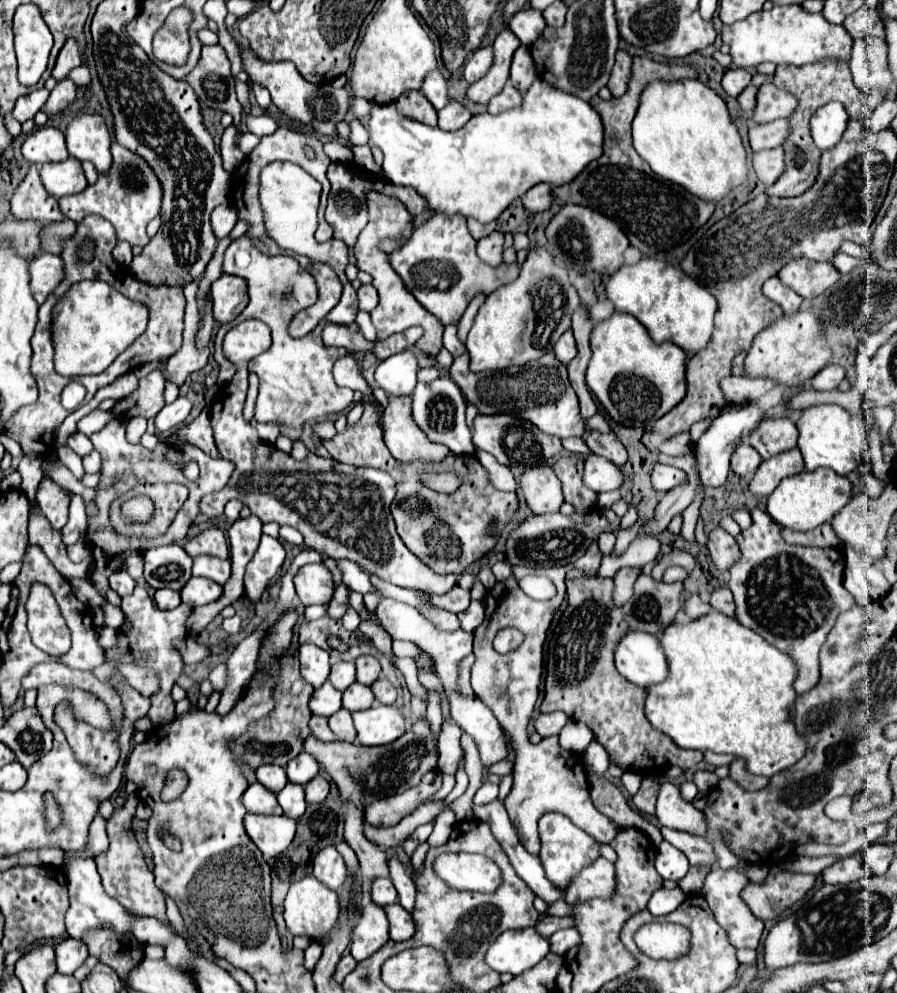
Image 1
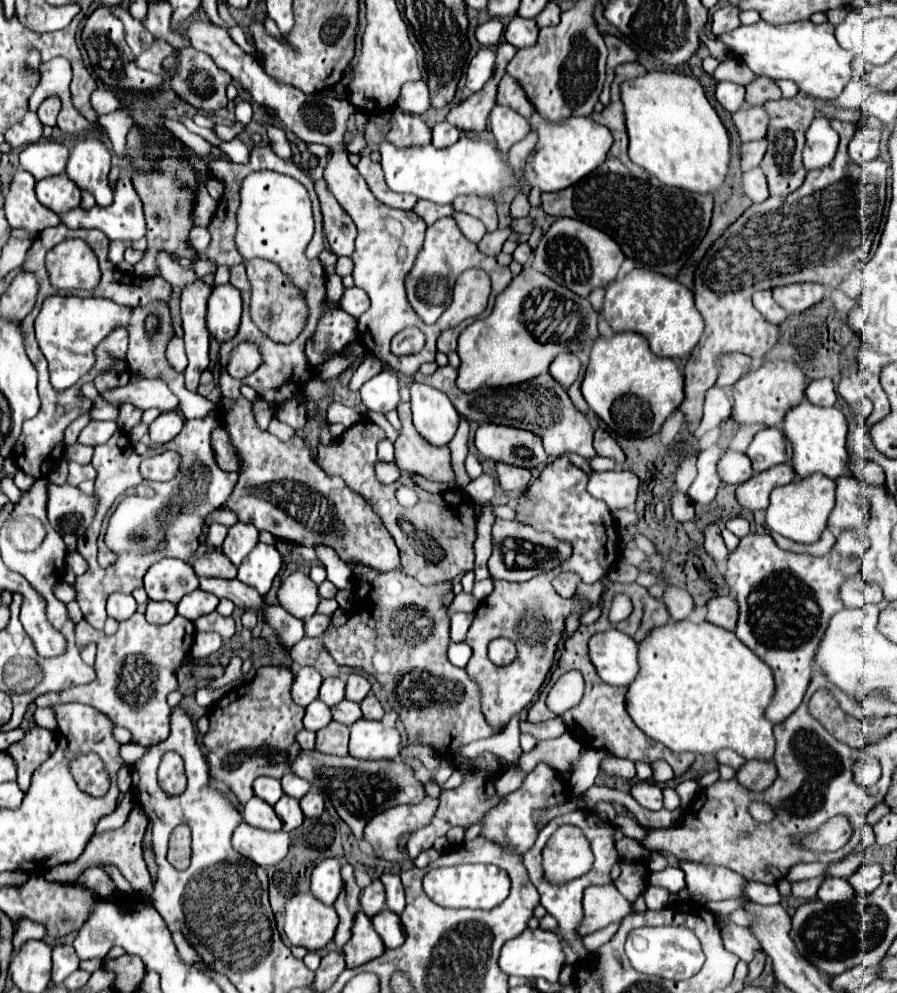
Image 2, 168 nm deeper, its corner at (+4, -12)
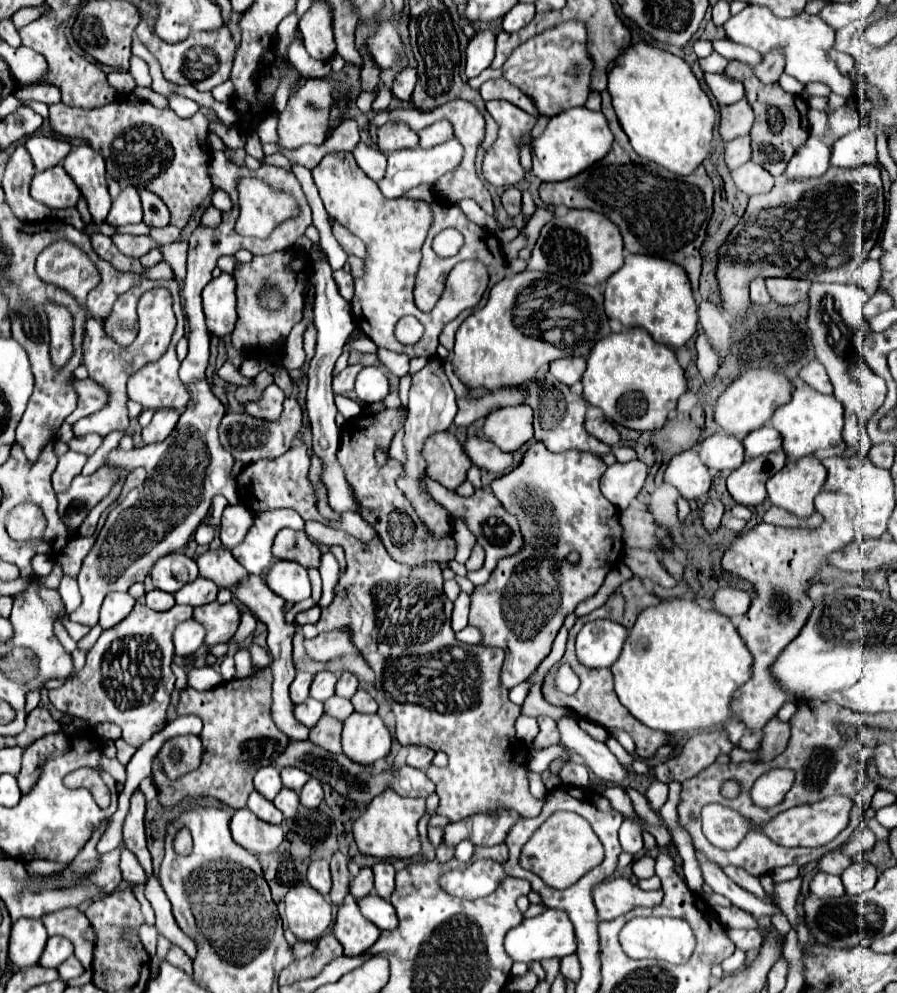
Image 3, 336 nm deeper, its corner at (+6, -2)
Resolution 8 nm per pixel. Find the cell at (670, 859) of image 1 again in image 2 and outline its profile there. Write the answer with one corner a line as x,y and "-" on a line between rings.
667,866
667,868
661,870
661,872
651,872
649,884
661,886
661,888
665,888
667,892
675,894
675,892
679,892
681,888
685,888
685,876
681,874
681,870
673,868
673,866

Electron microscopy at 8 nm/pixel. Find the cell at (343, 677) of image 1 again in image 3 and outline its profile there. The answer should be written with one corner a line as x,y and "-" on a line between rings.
319,672
319,674
315,674
313,684
311,684
311,696
315,700
325,702
327,698
331,698
335,694
335,684
337,684
337,678
333,672

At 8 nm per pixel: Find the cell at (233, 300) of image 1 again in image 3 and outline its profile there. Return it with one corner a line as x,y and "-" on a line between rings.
221,274
213,278
203,288
203,310
207,318
207,328
215,336
227,336
235,328
235,278
231,274

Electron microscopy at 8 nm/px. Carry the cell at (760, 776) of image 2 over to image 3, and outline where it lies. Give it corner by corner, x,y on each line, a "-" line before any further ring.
777,716
769,720
769,724
763,728
763,742
761,742
761,756
759,760
773,760
775,756
779,756
791,736
791,726
789,722
781,722

